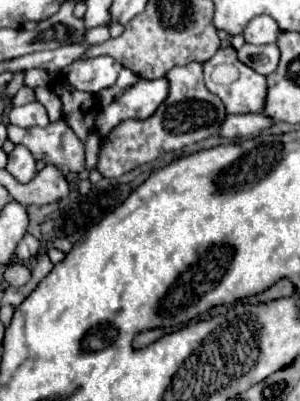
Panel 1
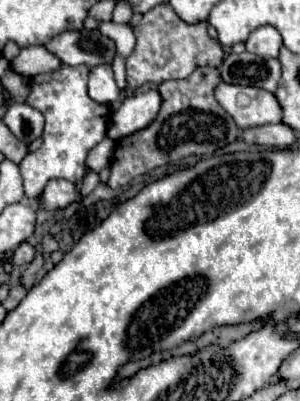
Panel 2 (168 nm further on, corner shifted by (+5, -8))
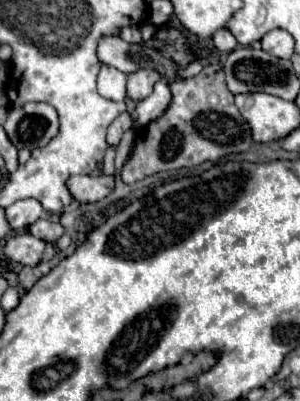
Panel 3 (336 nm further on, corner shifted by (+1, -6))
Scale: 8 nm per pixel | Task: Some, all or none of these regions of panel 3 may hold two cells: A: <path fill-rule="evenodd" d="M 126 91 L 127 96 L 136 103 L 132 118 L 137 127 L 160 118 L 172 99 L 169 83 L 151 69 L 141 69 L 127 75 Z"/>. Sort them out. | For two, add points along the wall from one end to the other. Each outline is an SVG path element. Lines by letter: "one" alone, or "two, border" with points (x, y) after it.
A: two, border (161, 80), (153, 86), (152, 92), (149, 95), (136, 103)

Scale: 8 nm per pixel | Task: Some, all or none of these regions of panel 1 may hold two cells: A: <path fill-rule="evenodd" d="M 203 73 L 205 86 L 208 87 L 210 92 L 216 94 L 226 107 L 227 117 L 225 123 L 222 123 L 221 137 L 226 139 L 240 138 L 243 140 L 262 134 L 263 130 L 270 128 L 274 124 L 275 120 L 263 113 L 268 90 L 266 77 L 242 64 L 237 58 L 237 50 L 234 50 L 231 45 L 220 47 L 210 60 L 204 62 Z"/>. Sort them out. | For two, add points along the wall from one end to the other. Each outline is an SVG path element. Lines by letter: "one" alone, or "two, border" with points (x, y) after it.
A: two, border (262, 113), (247, 112), (245, 114), (227, 115)

